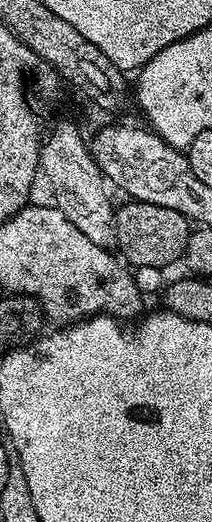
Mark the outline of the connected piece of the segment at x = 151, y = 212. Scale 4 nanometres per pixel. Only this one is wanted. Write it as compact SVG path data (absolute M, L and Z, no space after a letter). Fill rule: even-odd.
M133 200L125 201L125 203L125 206L115 207L115 245L118 250L120 248L119 253L136 268L140 266L168 268L171 262L179 263L184 257L184 249L188 243L189 218L181 212L158 207L156 204Z

